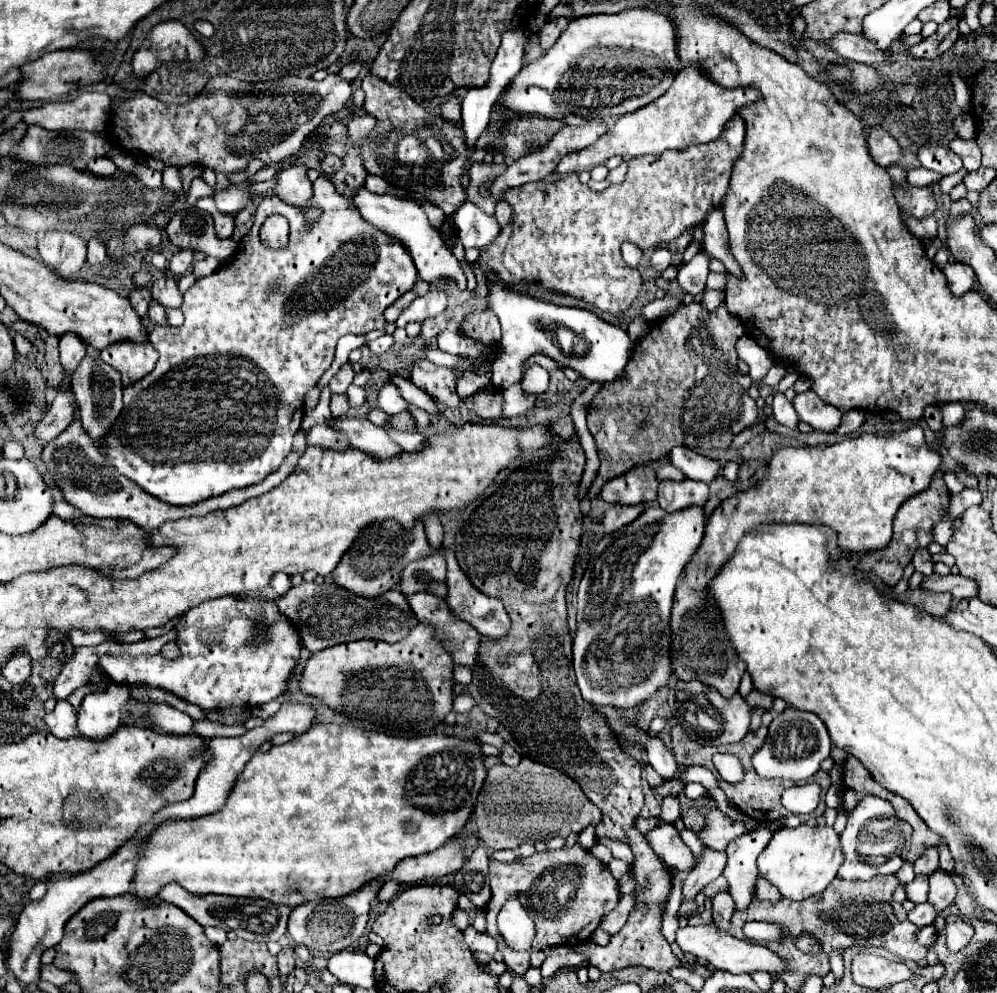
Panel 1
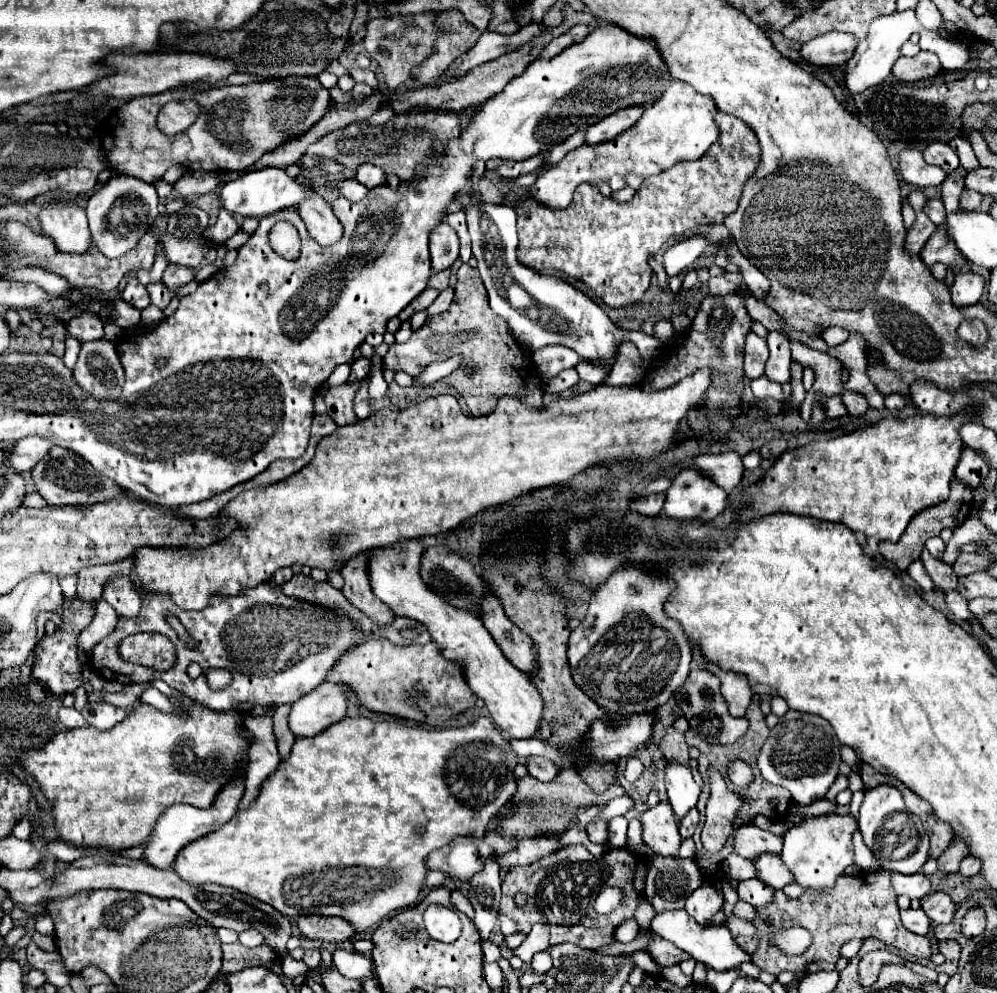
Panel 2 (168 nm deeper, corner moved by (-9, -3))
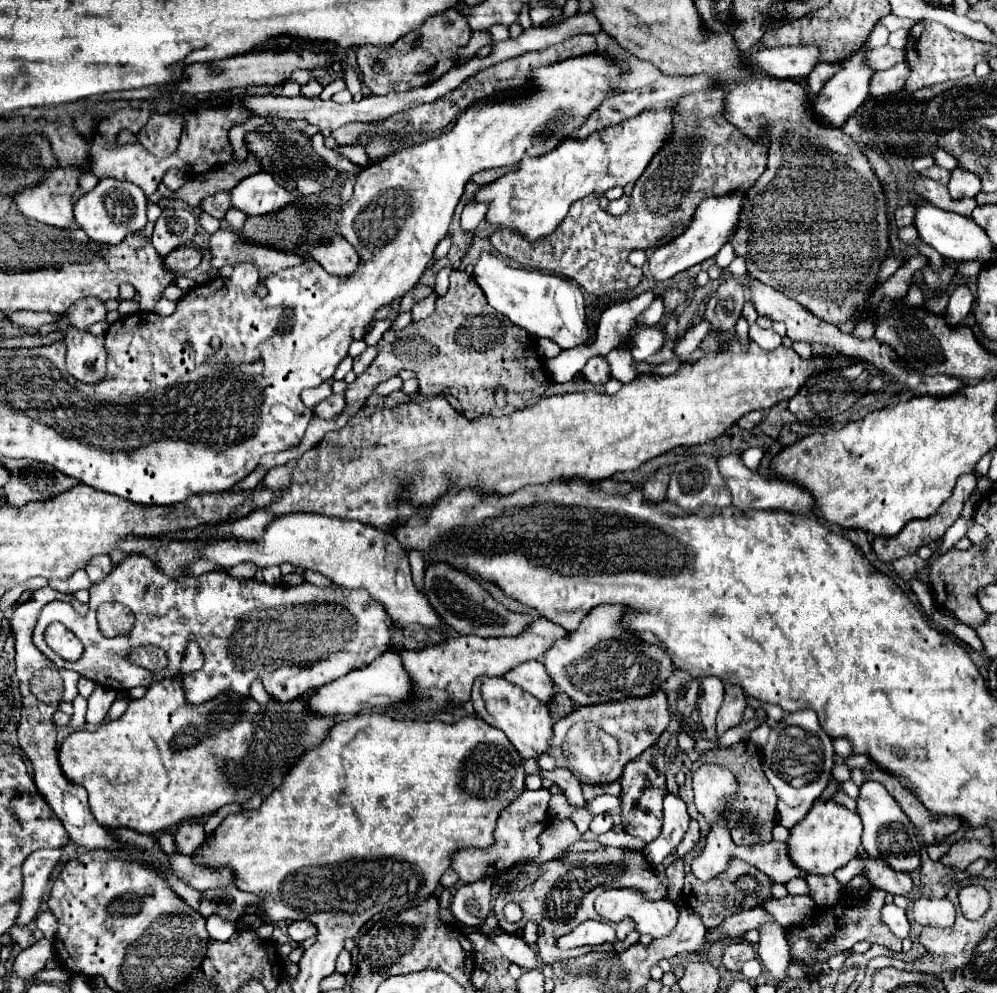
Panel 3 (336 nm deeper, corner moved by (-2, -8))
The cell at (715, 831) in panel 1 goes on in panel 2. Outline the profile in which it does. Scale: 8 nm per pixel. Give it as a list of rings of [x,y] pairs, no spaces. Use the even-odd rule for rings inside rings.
[[[739,826],[735,832],[735,854],[743,858],[755,858],[763,852],[779,854],[783,840],[773,832],[761,830],[757,826]]]

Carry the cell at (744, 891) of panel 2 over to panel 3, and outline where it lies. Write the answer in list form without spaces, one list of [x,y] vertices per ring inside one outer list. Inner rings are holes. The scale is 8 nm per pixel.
[[[788,895],[784,899],[768,899],[762,903],[768,913],[774,915],[774,919],[782,927],[790,927],[800,923],[800,919],[810,919],[816,911],[816,903],[812,897],[802,897],[802,895]]]

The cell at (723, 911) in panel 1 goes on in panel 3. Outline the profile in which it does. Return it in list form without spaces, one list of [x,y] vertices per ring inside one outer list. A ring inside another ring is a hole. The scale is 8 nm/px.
[[[732,943],[724,949],[724,967],[730,973],[738,973],[740,967],[744,965],[744,961],[754,957],[754,949],[750,943]]]

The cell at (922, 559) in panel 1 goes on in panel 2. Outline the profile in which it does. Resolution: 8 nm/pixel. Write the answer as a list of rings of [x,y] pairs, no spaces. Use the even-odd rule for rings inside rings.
[[[933,537],[927,540],[925,547],[932,556],[941,558],[945,551],[946,545],[940,537]]]

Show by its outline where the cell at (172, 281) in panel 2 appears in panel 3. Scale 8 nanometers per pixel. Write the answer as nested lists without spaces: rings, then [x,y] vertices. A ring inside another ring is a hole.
[[[194,243],[178,247],[176,251],[168,253],[168,257],[164,259],[166,267],[172,271],[190,271],[192,267],[198,267],[200,261],[202,261],[202,249],[196,247]]]

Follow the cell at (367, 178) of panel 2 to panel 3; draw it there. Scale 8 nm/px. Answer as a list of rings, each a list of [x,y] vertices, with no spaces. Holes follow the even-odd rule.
[[[316,133],[314,139],[312,139],[312,143],[314,143],[316,153],[318,153],[330,167],[338,167],[338,171],[344,171],[344,173],[352,173],[352,171],[356,169],[356,165],[354,165],[352,161],[348,161],[338,149],[328,149],[328,147],[324,145],[322,133]]]

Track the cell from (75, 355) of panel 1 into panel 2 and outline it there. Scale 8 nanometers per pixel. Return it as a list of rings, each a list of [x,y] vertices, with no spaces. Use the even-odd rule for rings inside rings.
[[[89,310],[73,316],[67,324],[67,330],[73,338],[77,338],[79,344],[103,338],[103,322],[101,322],[99,314],[89,312]]]

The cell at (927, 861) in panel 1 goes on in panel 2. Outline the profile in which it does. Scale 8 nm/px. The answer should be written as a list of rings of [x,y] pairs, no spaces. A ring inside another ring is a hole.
[[[955,838],[951,842],[951,846],[937,858],[937,868],[939,872],[943,874],[951,874],[951,872],[957,872],[959,870],[959,862],[969,854],[967,846],[963,844],[961,838]]]

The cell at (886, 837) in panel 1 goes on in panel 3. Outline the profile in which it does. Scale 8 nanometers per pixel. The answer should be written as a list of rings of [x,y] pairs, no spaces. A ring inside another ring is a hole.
[[[864,781],[860,785],[860,795],[856,801],[858,801],[858,815],[864,825],[862,845],[868,851],[868,855],[874,859],[886,859],[896,871],[904,873],[916,871],[920,867],[920,841],[916,835],[916,827],[904,815],[896,799],[884,789],[884,785],[876,781]]]

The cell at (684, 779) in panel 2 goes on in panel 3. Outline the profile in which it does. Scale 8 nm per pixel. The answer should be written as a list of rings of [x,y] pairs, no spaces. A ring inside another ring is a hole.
[[[668,793],[664,797],[664,825],[662,825],[660,837],[648,843],[644,849],[646,859],[654,867],[658,867],[666,855],[674,853],[674,849],[678,847],[678,843],[682,841],[688,829],[688,823],[690,823],[690,817],[686,811],[686,803],[680,797]]]

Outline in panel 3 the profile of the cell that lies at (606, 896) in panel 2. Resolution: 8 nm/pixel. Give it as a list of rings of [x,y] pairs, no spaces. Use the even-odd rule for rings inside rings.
[[[610,889],[596,897],[596,913],[610,923],[618,923],[624,917],[634,919],[636,931],[656,937],[668,935],[676,921],[678,921],[678,909],[672,901],[660,899],[650,901],[642,897],[640,889]]]

